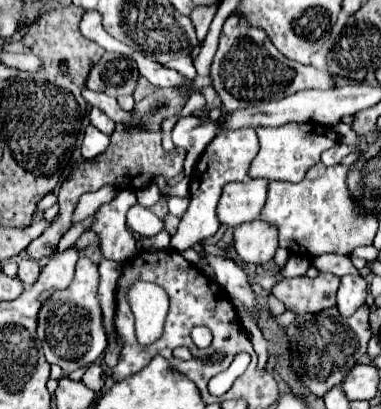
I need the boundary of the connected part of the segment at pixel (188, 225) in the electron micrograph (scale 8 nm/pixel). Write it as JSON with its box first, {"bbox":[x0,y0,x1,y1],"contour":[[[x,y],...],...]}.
{"bbox":[170,128,258,252],"contour":[[[254,128],[222,132],[208,144],[206,152],[202,154],[202,158],[198,160],[198,164],[194,168],[192,182],[190,182],[190,206],[180,220],[178,232],[172,236],[170,248],[184,252],[186,248],[194,246],[196,242],[210,238],[218,230],[220,222],[216,218],[216,204],[220,200],[222,186],[232,180],[244,180],[248,176],[250,162],[254,160],[256,154],[258,154],[258,136],[256,136]]]}

